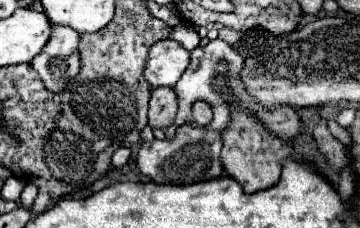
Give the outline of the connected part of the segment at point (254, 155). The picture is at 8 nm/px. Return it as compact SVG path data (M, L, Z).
M234 107L232 121L224 129L222 141L224 141L224 147L222 147L222 153L220 153L220 161L224 165L224 171L230 177L238 179L240 185L244 187L244 191L248 191L248 193L266 189L268 185L272 187L280 179L282 161L292 155L292 145L290 143L284 143L278 137L268 135L268 131L262 127L262 123L252 119L240 107Z

